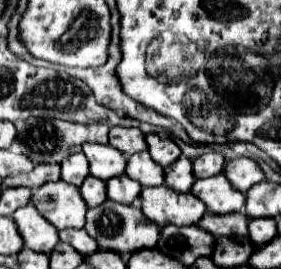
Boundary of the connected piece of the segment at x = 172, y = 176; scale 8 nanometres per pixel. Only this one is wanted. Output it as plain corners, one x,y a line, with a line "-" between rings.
179,157
175,163
171,163
169,167
163,169
165,171
165,185
179,191
179,193
187,193
193,185
193,173
191,173
191,159
187,157

